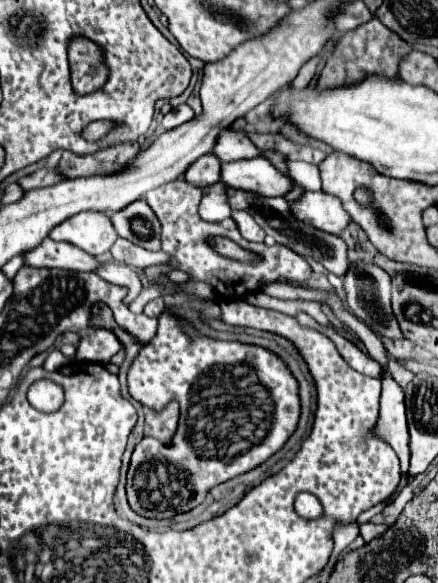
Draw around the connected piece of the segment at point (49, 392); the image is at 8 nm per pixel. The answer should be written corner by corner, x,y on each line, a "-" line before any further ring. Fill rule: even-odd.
39,380
29,388
29,402
33,408
41,412
55,412
61,408
63,402
63,390
49,382
49,380

